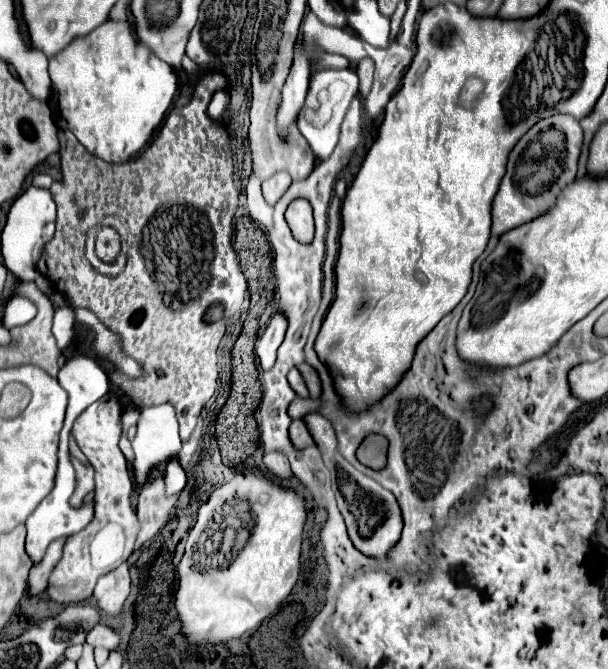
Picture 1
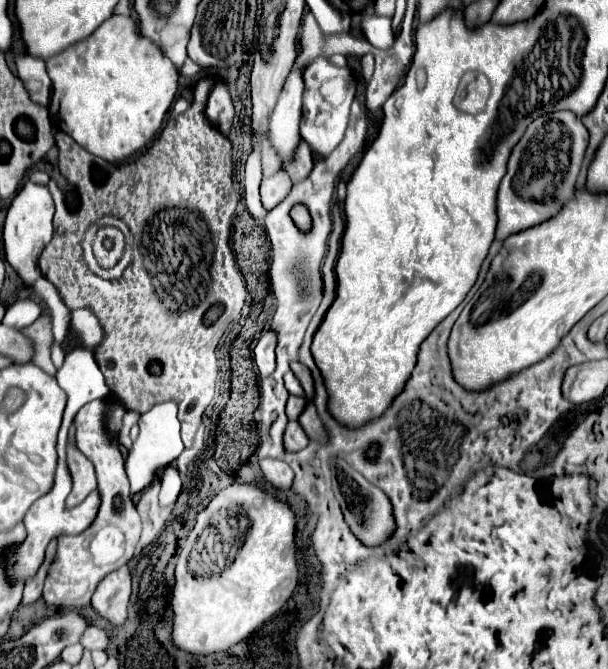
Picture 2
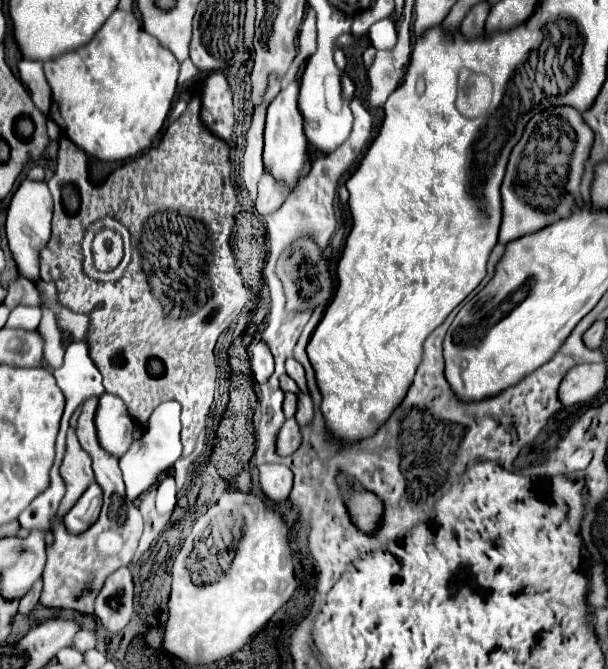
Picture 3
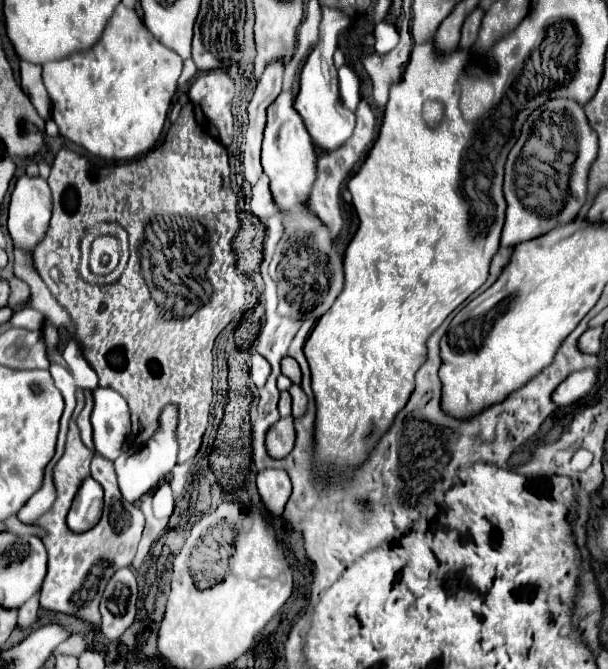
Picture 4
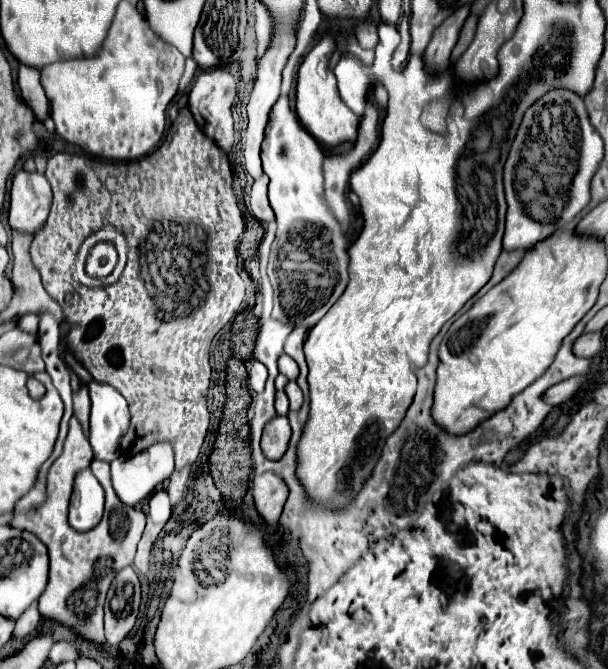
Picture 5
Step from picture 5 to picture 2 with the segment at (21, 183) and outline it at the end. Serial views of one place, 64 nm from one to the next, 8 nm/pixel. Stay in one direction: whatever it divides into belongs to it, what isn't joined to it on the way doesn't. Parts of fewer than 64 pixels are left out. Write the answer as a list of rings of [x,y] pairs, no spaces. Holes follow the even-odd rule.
[[[26,182],[8,208],[6,224],[2,230],[4,254],[6,254],[8,264],[16,270],[16,274],[26,284],[32,284],[36,278],[42,276],[40,268],[38,268],[38,256],[42,254],[42,248],[52,240],[52,232],[54,232],[52,216],[54,216],[54,202],[52,202],[48,188],[34,184],[34,182]]]

